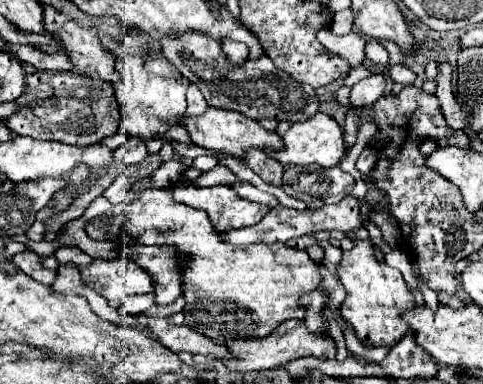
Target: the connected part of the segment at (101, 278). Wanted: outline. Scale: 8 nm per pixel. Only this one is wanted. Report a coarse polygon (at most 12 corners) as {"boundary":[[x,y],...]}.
{"boundary":[[94,260],[82,282],[120,308],[130,294],[154,292],[138,264]]}

